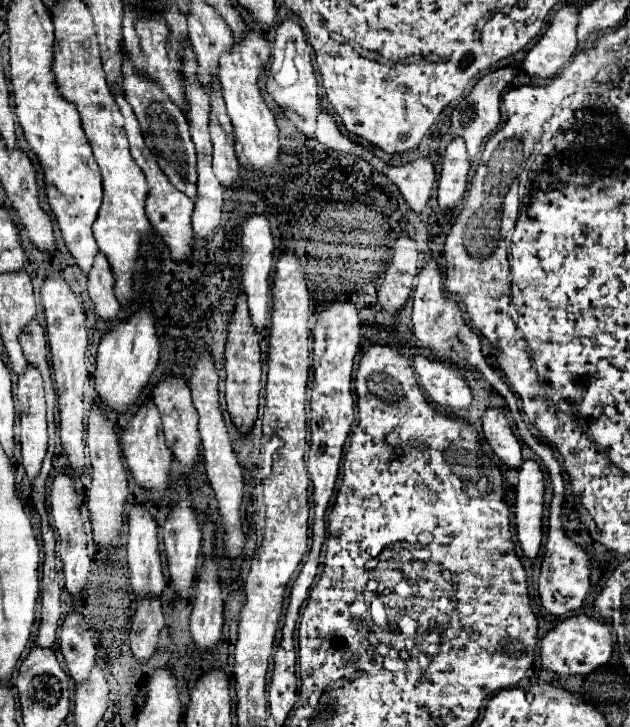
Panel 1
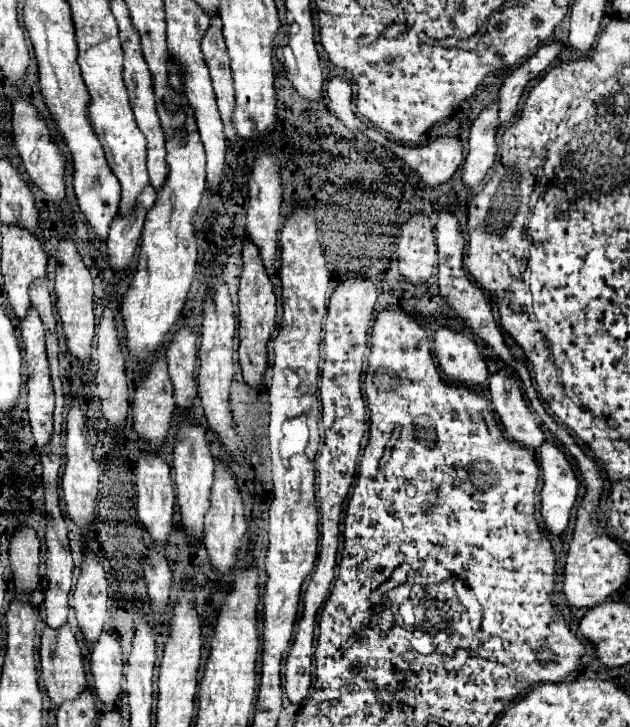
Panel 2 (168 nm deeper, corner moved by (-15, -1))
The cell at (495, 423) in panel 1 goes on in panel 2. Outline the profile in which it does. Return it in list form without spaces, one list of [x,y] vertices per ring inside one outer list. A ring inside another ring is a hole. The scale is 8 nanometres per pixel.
[[[496,371],[490,377],[488,389],[508,439],[522,447],[538,449],[544,443],[544,433],[526,405],[518,383],[506,371]]]

